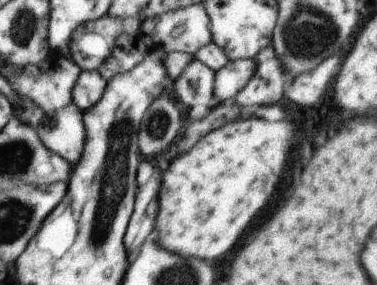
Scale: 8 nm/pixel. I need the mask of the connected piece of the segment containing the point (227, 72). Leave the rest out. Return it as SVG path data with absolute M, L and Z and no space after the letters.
M254 59L228 61L226 66L215 72L213 86L214 103L226 103L234 100L254 74Z

